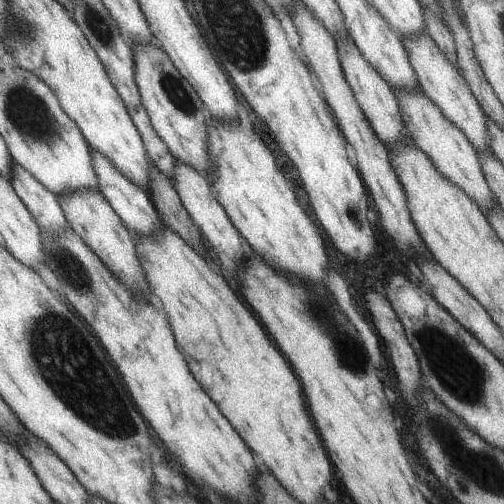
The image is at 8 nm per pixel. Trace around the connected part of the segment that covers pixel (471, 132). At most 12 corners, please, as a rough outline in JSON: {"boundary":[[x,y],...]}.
{"boundary":[[426,32],[401,39],[418,88],[490,151],[485,112]]}

